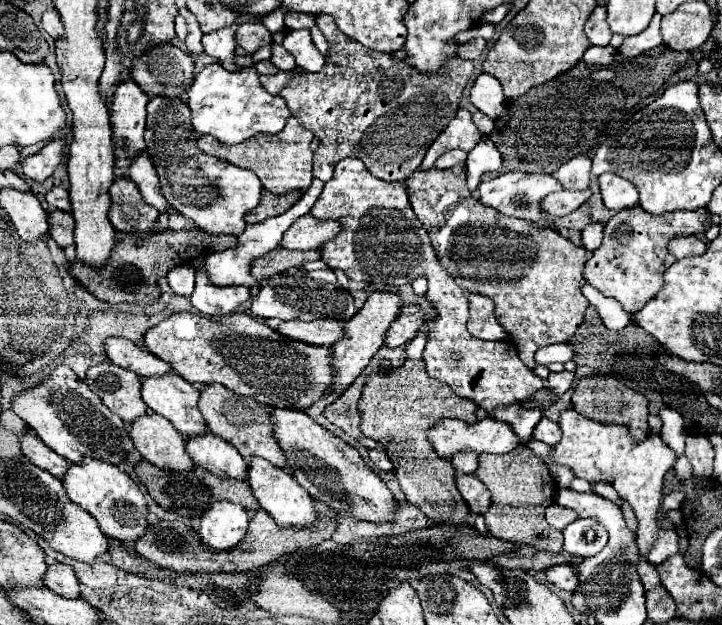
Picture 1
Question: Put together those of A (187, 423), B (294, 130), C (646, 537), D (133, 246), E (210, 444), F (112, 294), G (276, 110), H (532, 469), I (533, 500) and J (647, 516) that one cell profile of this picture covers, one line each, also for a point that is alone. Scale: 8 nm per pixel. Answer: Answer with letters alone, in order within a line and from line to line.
A
B
C J
D F
E
G
H I

